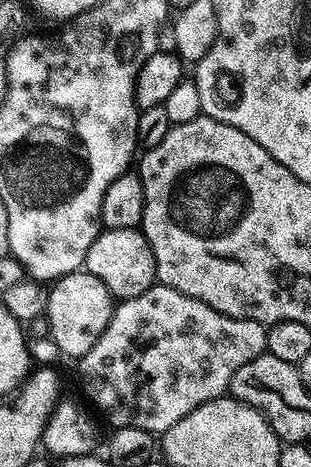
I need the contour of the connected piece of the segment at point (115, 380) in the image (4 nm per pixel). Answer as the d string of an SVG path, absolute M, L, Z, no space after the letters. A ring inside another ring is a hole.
M154 284L147 292L116 303L113 315L103 332L103 336L99 336L99 340L95 340L91 352L87 352L85 357L80 359L81 382L85 385L86 396L105 413L106 420L111 424L110 427L130 426L131 428L148 430L150 432L164 432L170 430L175 424L179 424L179 420L183 420L183 416L187 416L187 412L207 404L211 400L222 397L228 391L235 372L239 372L239 368L243 368L243 364L251 364L251 360L255 360L260 354L266 353L266 329L267 326L264 322L256 322L246 318L232 318L226 314L220 314L215 308L211 308L207 304L203 304L175 288Z

